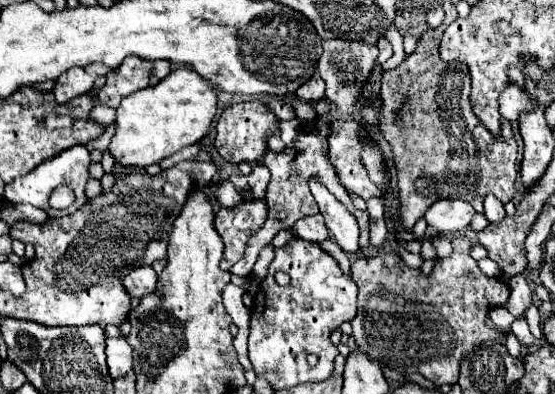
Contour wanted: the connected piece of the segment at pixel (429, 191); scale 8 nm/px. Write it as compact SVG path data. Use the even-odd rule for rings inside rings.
M421 34L415 52L405 58L399 68L383 72L381 79L381 132L393 148L399 176L399 220L407 232L411 232L425 210L441 198L467 200L477 212L483 212L483 198L487 194L495 194L501 202L509 202L515 194L513 184L517 176L517 142L513 140L511 122L507 120L507 124L503 124L501 138L493 138L471 112L471 76L467 66L461 62L443 62L439 58L439 40L435 40L431 46L423 42L425 38Z

